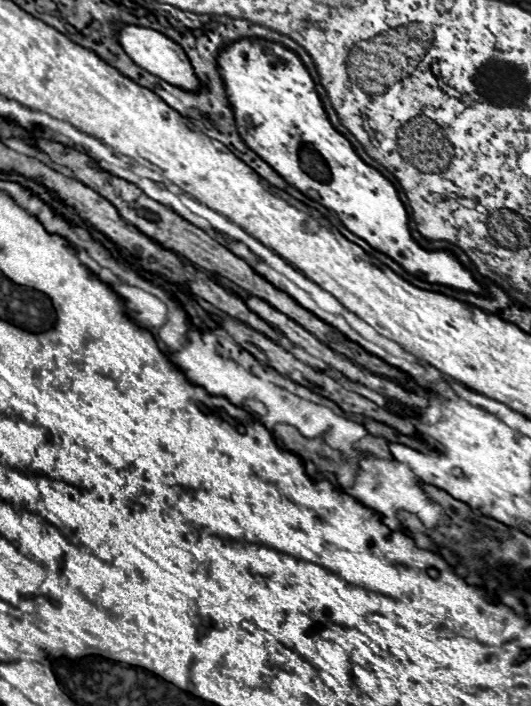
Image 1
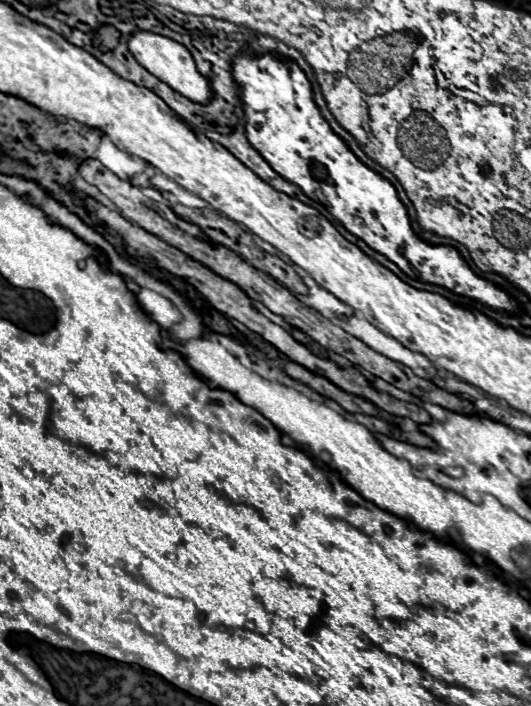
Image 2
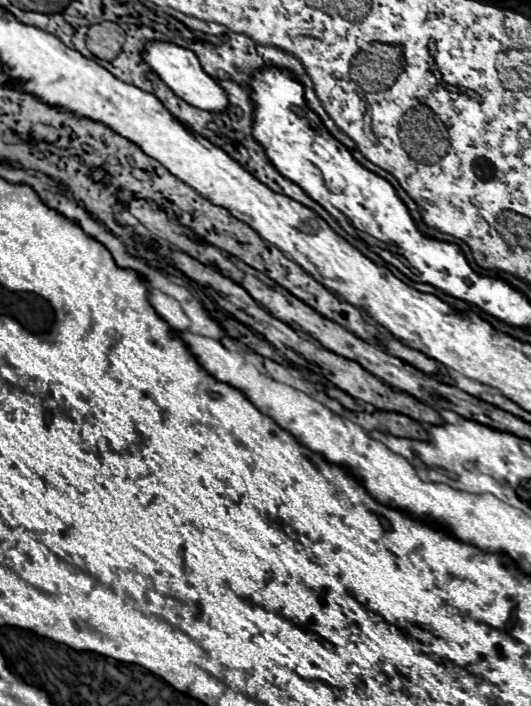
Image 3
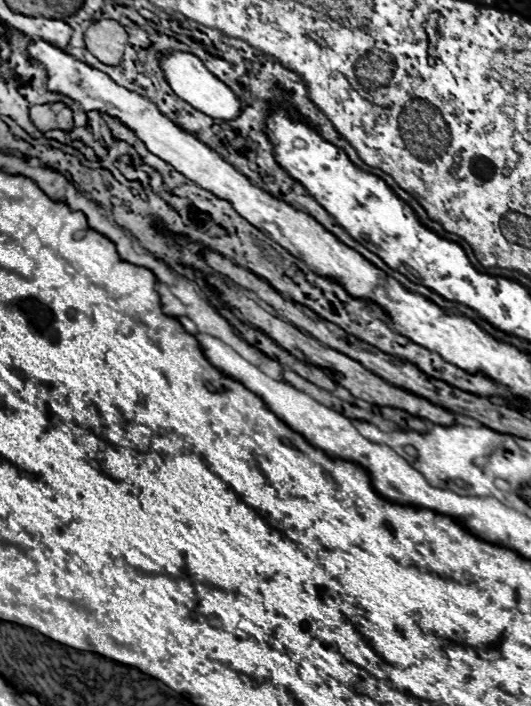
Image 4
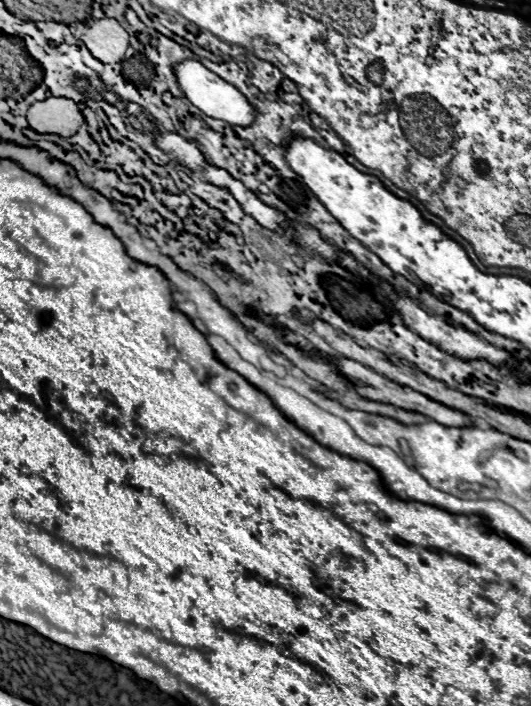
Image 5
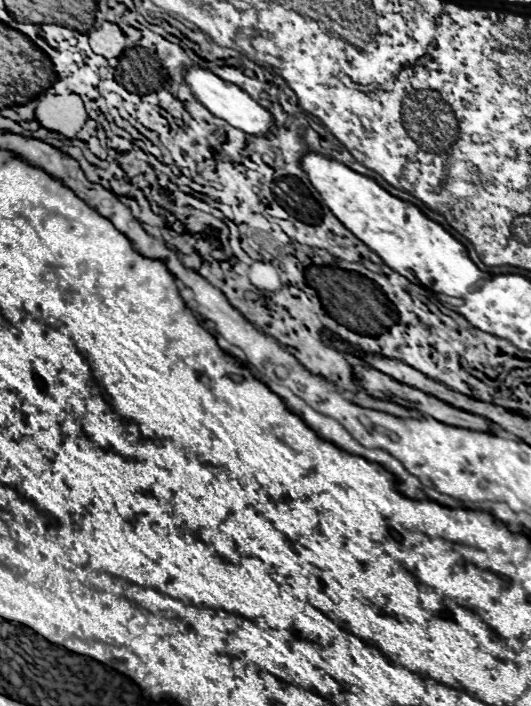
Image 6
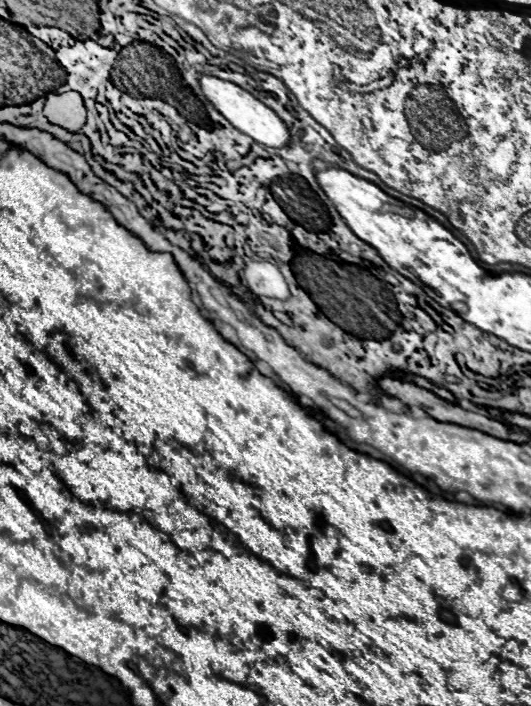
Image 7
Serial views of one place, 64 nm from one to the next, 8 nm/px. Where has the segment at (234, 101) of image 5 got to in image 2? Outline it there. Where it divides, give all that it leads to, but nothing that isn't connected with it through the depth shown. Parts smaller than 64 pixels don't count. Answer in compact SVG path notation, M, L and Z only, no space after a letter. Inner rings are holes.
M138 32L134 34L130 40L128 40L128 48L130 52L134 54L134 58L150 72L154 74L156 78L160 78L162 82L166 82L172 90L180 92L184 98L196 102L196 104L208 104L212 100L212 86L210 82L198 72L196 68L196 62L192 58L192 54L188 52L186 46L170 40L170 38L164 38L164 36L158 36L158 34L152 34L152 32Z

